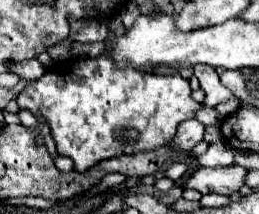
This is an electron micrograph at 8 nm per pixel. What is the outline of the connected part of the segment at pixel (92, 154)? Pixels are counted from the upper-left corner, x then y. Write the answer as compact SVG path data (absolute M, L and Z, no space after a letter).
M101 55L97 59L79 59L79 61L73 61L65 73L61 73L59 69L53 69L53 71L47 71L41 79L37 81L31 81L23 91L21 95L17 97L17 103L21 109L29 109L35 117L43 117L49 127L51 127L51 135L57 143L57 151L65 157L71 157L73 159L73 165L75 165L75 171L87 171L89 167L93 167L95 163L103 161L103 159L111 159L111 157L117 157L117 155L127 155L127 153L133 153L133 151L151 151L151 149L157 149L157 147L163 147L163 145L169 145L177 133L177 127L181 121L187 121L187 119L193 119L195 111L199 109L199 103L193 101L191 97L191 87L189 87L189 81L183 79L179 73L177 75L139 75L137 71L119 71L115 67L115 63L111 63L111 59L107 59L107 55Z

